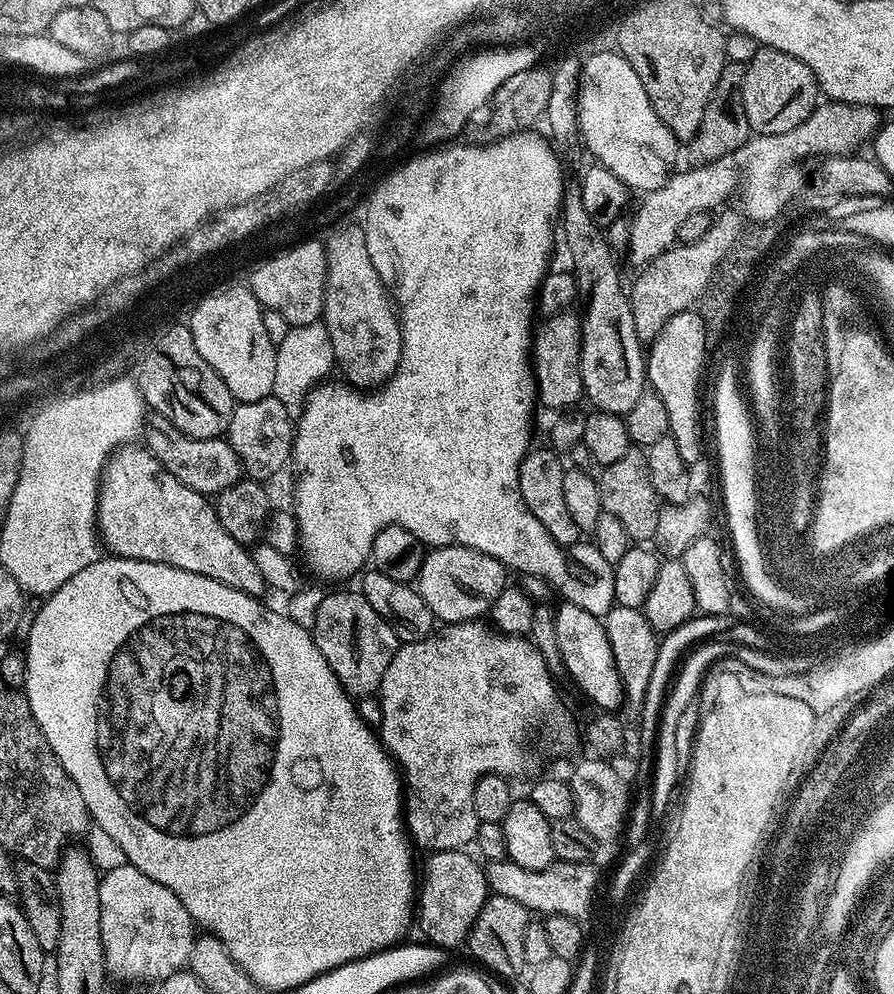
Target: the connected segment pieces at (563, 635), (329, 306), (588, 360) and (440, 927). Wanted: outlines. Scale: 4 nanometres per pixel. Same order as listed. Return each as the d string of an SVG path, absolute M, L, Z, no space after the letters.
M567 602L555 609L554 634L558 638L560 660L564 664L567 679L572 679L600 710L616 710L619 704L625 703L624 686L610 650L610 642L606 638L606 630L601 617L582 610L582 606L574 606Z
M359 227L341 231L328 248L328 281L324 291L322 323L334 346L336 368L353 388L371 390L388 383L396 373L402 354L402 334L397 309L390 293L380 281L374 262L366 250Z
M569 177L565 181L560 220L563 221L564 242L572 260L571 269L577 280L577 291L586 296L581 317L580 377L585 397L592 402L592 408L604 413L627 415L630 408L646 390L646 356L642 342L637 338L631 297L621 284L620 272L614 260L615 253L606 239L603 227L596 224L586 211L582 199L583 179Z
M461 850L459 852L433 852L431 855L427 857L428 861L424 864L424 876L422 872L422 879L419 881L418 884L418 924L420 920L420 932L425 941L429 945L435 945L437 948L441 948L443 950L451 950L450 948L456 948L465 943L468 938L468 931L472 929L474 926L474 922L476 921L476 918L480 911L482 910L482 906L484 903L487 902L488 897L490 895L488 891L488 883L486 882L486 878L484 877L484 868L481 867L481 865L476 865L474 861L471 860L470 857L468 857L469 853L467 851Z

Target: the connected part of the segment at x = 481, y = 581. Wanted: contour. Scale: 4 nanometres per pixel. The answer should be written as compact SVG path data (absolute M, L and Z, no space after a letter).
M461 544L432 548L425 551L424 561L418 570L414 587L430 606L433 617L445 625L464 624L467 620L480 620L494 606L498 594L506 586L506 569L490 554L482 554Z

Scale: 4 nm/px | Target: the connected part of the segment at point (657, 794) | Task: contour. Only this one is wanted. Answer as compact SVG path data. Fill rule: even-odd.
M706 640L695 645L684 657L677 669L675 678L671 683L669 692L665 698L663 710L659 720L657 737L655 741L655 754L652 758L654 772L652 774L652 786L650 785L650 800L652 802L652 813L655 817L662 815L674 792L679 785L678 778L678 750L691 751L695 737L695 725L686 717L686 708L690 702L695 701L699 695L700 682L709 673L714 661L719 656L719 645L713 641Z

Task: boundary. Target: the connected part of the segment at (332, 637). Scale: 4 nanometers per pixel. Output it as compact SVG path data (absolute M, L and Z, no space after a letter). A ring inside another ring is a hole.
M359 591L332 592L322 597L310 631L312 641L322 650L322 658L326 658L330 670L334 670L349 696L359 698L379 693L386 666L390 666L390 658L394 658L398 641L394 630L386 626L378 610L374 610Z

